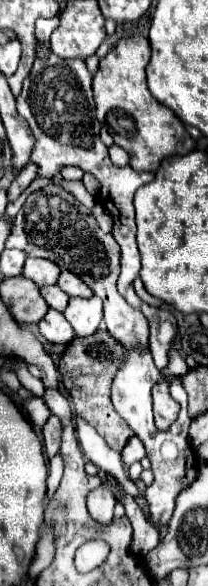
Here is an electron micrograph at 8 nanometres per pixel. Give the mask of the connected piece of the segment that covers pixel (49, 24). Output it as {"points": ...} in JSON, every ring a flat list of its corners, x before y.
{"points":[[51,17,51,19,39,19,37,27,35,27,35,39,43,41,45,45,49,45,49,37,53,33,53,25,59,25,59,17]]}

